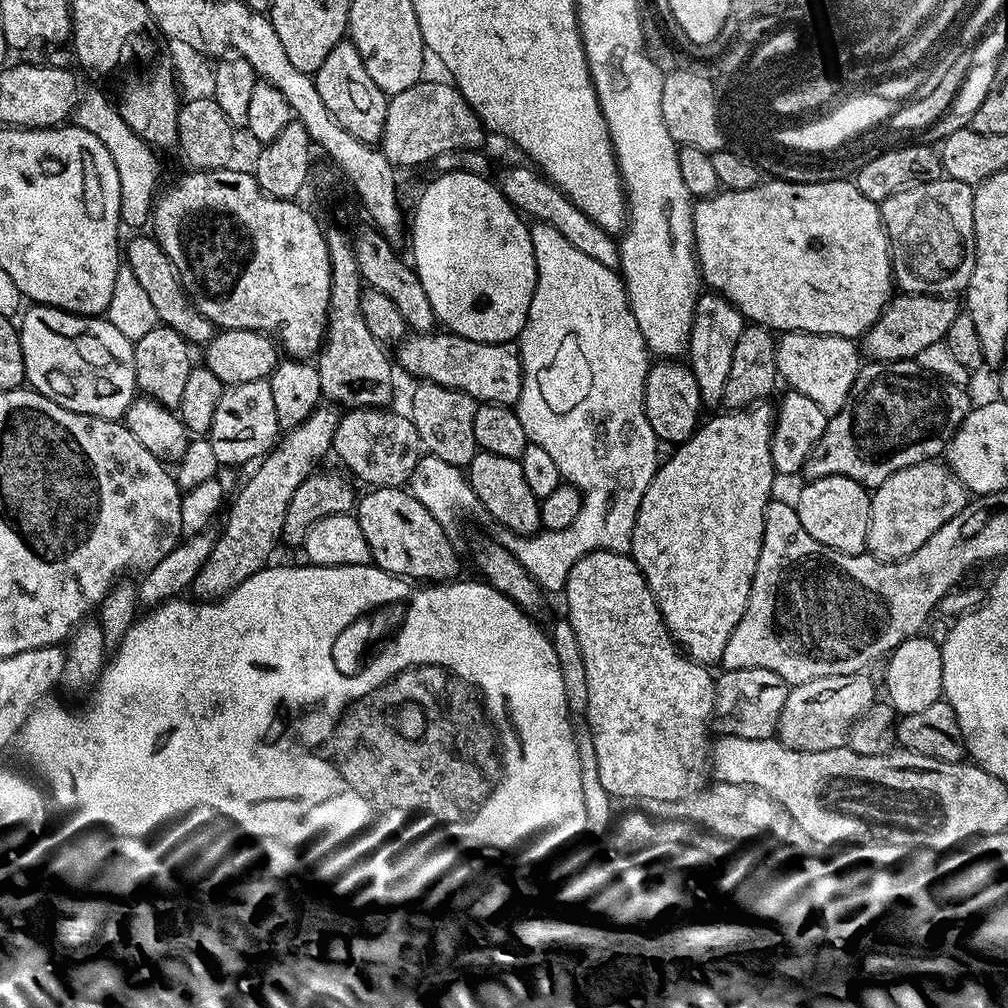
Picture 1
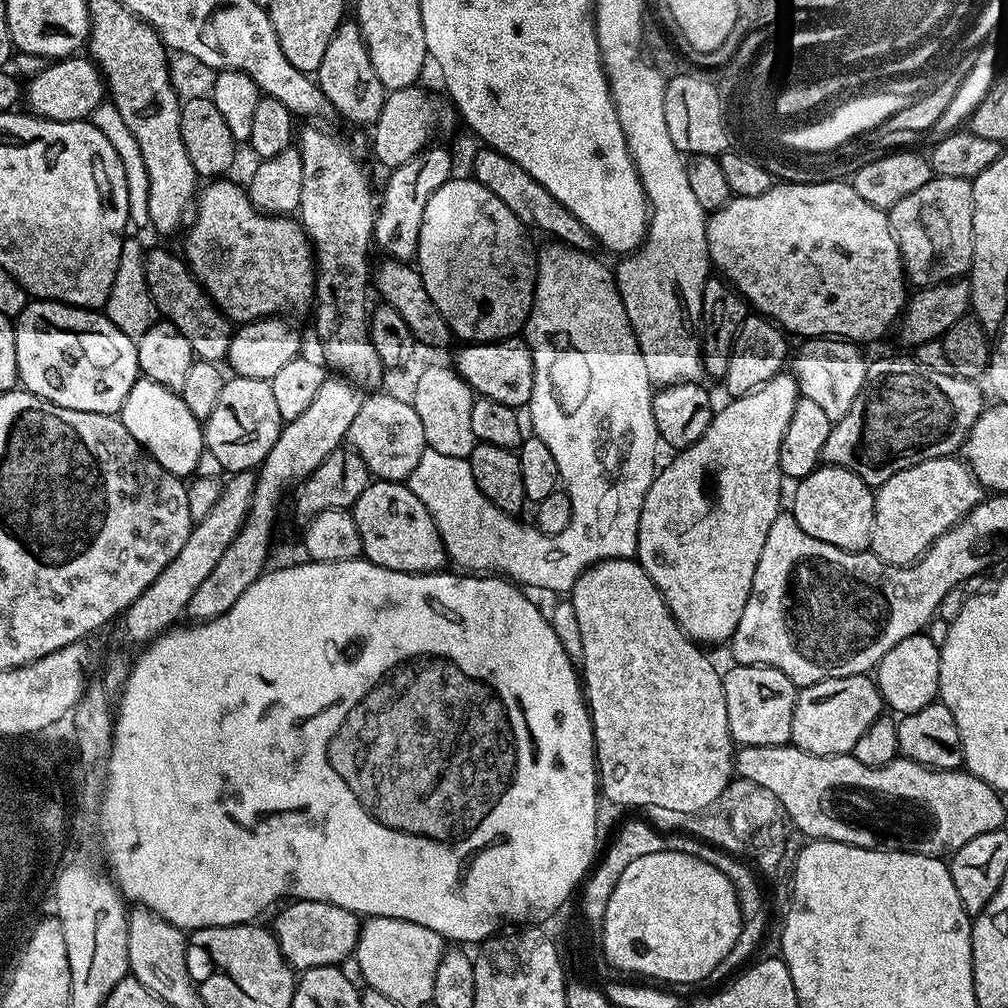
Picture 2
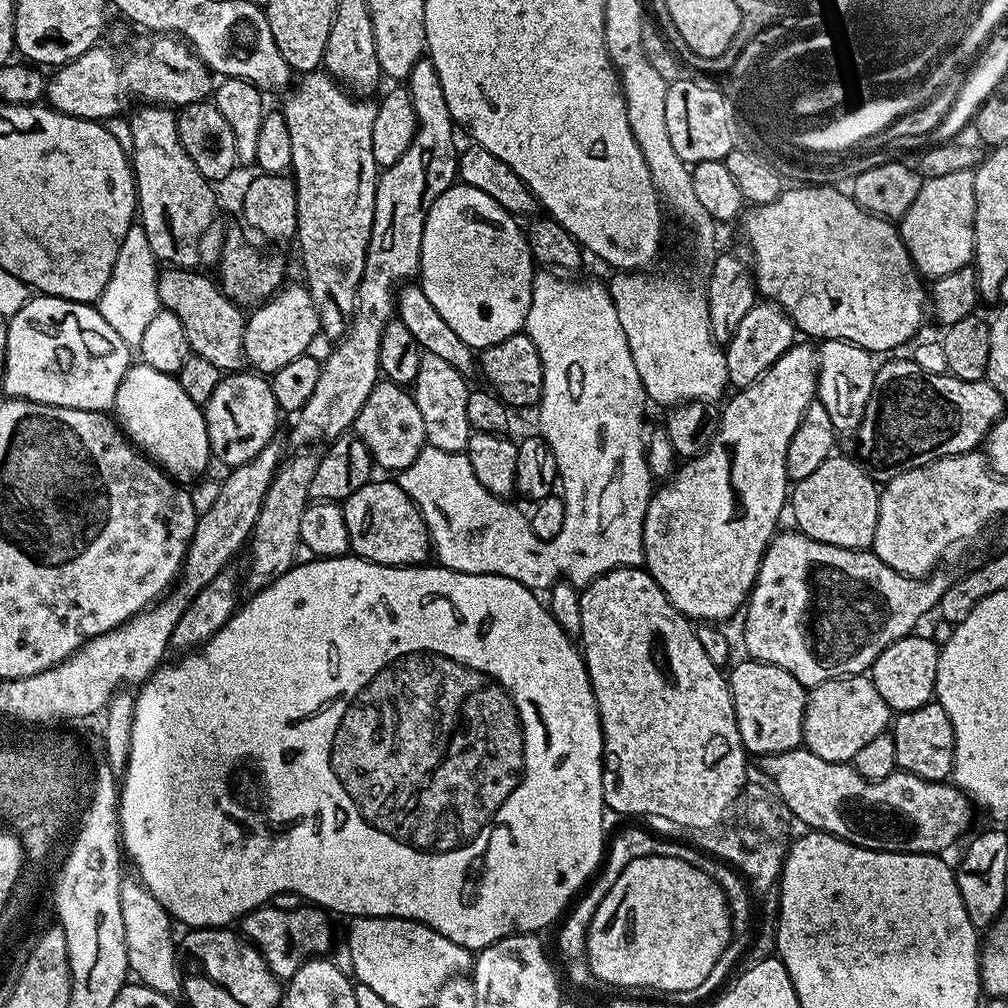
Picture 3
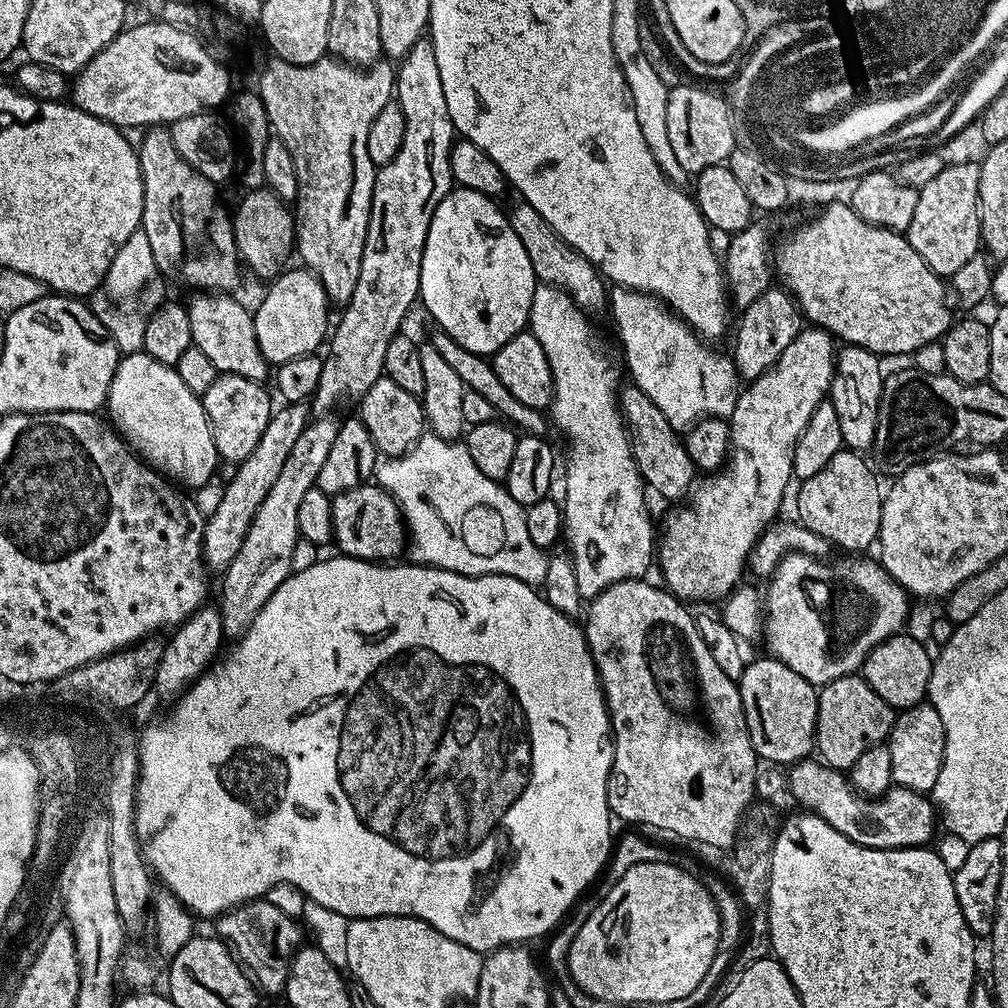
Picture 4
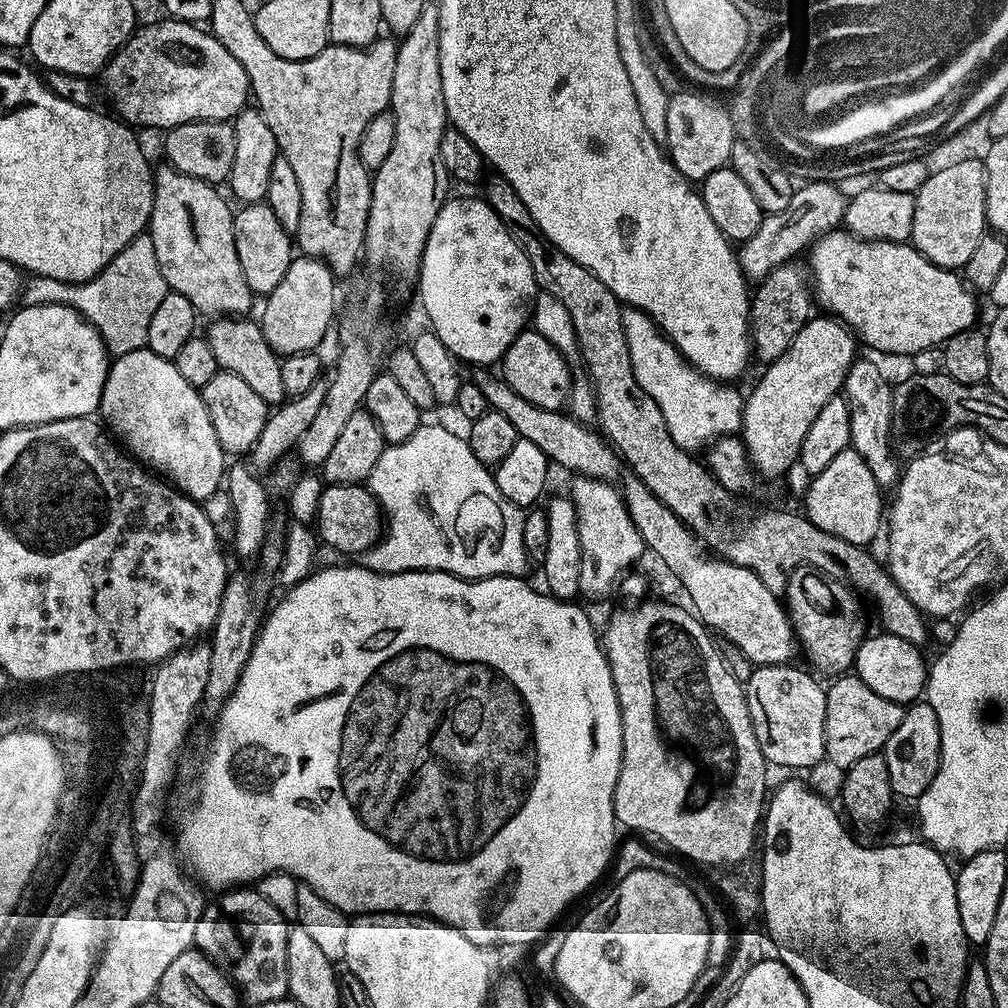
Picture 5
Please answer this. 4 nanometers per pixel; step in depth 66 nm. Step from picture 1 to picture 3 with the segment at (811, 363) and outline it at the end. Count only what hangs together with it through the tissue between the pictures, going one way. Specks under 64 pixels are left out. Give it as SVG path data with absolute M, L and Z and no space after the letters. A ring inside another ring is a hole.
M825 340L819 345L816 395L830 413L830 422L834 422L837 433L852 434L860 427L874 390L877 365L872 360L873 353L845 340Z

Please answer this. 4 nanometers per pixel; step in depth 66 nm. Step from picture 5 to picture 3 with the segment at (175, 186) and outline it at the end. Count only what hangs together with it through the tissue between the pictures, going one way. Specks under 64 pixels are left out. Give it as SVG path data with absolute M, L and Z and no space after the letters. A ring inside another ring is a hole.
M140 106L136 117L128 120L132 135L130 163L132 175L136 177L138 224L144 229L146 242L150 242L150 250L157 261L165 265L196 270L204 260L204 239L216 220L216 196L212 193L213 185L201 174L198 166L194 166L190 154L182 150L176 117L177 113L168 106Z

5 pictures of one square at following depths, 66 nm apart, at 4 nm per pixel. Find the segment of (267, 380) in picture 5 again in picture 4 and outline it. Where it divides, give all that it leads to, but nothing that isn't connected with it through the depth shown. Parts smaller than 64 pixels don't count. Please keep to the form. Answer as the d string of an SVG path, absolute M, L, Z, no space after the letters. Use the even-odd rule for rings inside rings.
M200 290L186 300L193 345L209 356L217 373L238 374L242 378L267 381L270 365L258 346L258 334L254 334L254 315L250 308L239 304L234 297L215 290Z

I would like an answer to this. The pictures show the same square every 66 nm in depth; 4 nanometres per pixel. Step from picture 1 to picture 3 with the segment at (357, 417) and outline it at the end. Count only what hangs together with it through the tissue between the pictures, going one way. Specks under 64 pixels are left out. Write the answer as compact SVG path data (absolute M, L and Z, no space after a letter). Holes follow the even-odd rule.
M378 382L374 390L370 390L366 406L358 410L354 431L358 438L362 438L362 442L366 442L373 465L377 469L385 468L388 474L399 474L409 468L426 447L426 425L422 423L416 399L407 387L399 384Z

